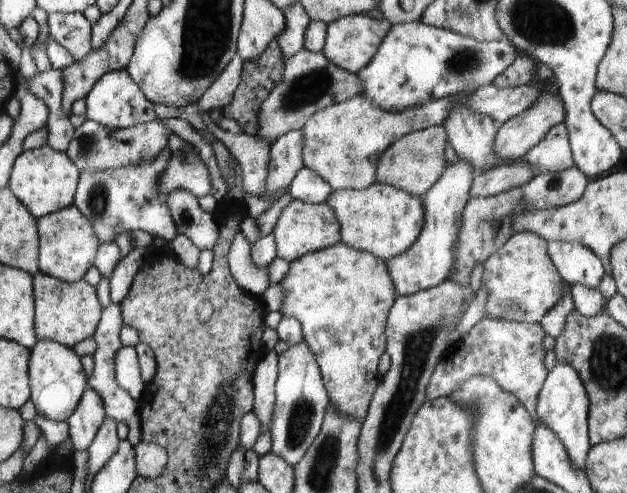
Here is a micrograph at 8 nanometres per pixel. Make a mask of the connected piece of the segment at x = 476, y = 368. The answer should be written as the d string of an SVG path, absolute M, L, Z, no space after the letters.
M489 317L482 319L468 336L456 341L439 361L425 389L426 399L447 397L462 382L472 376L483 375L495 381L499 388L510 392L526 408L534 423L542 425L537 416L537 401L549 374L544 365L547 354L543 350L545 335L540 323L516 323Z

